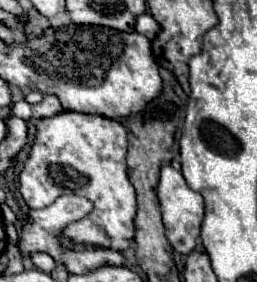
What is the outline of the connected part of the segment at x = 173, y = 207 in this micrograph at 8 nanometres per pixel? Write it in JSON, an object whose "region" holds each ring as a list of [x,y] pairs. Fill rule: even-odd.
{"region":[[[171,165],[161,167],[161,179],[157,185],[157,197],[161,203],[161,213],[163,213],[163,225],[165,225],[165,235],[169,243],[179,251],[179,253],[191,253],[199,241],[199,229],[203,221],[203,197],[195,193],[193,189],[187,187],[181,171],[173,169]]]}

